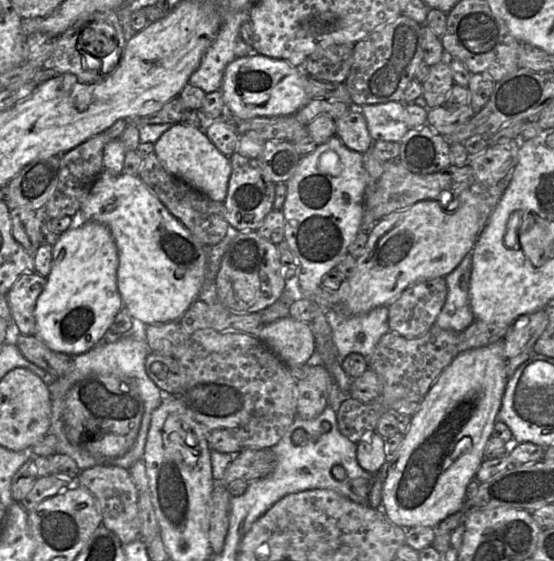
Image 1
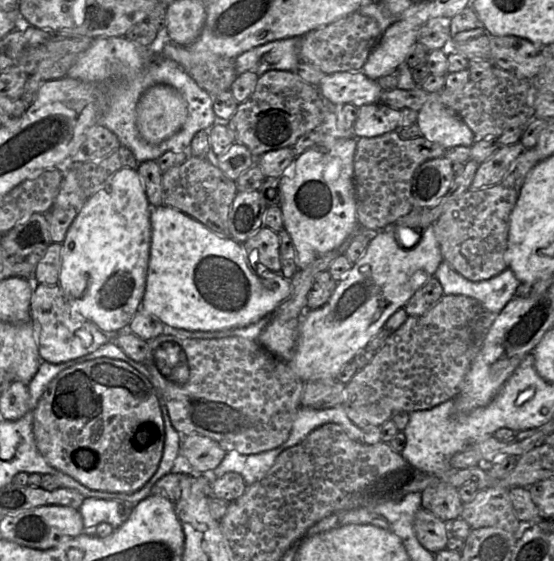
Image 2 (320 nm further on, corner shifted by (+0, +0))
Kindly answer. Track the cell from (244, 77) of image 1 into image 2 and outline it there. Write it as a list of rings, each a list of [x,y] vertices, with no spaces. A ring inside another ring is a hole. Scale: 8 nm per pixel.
[[[362,70],[326,74],[318,90],[324,100],[329,103],[353,104],[356,107],[378,103],[383,92],[378,82],[369,79]]]

